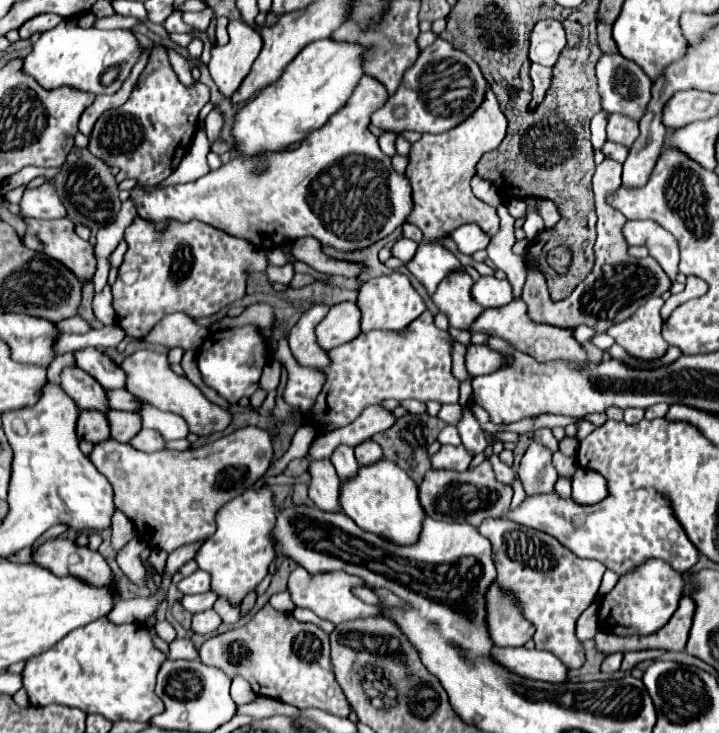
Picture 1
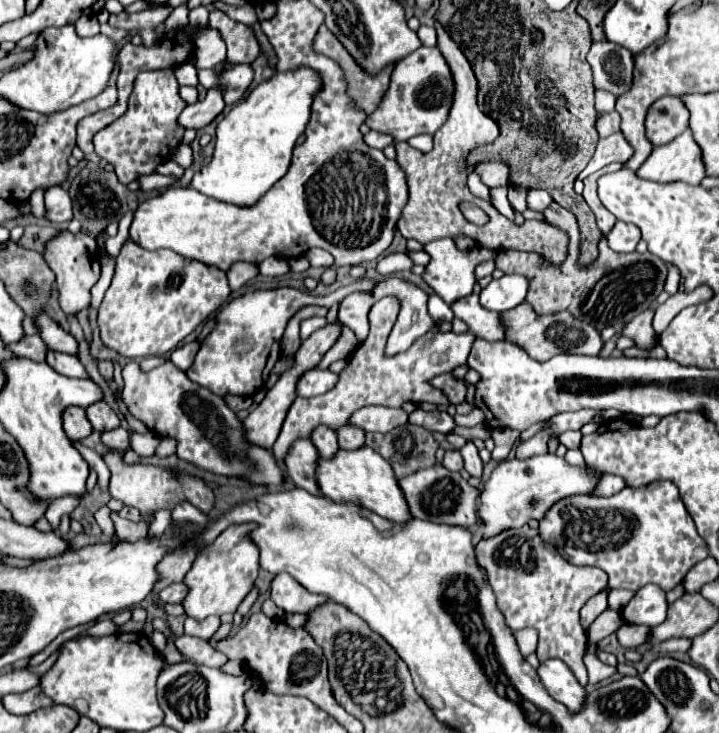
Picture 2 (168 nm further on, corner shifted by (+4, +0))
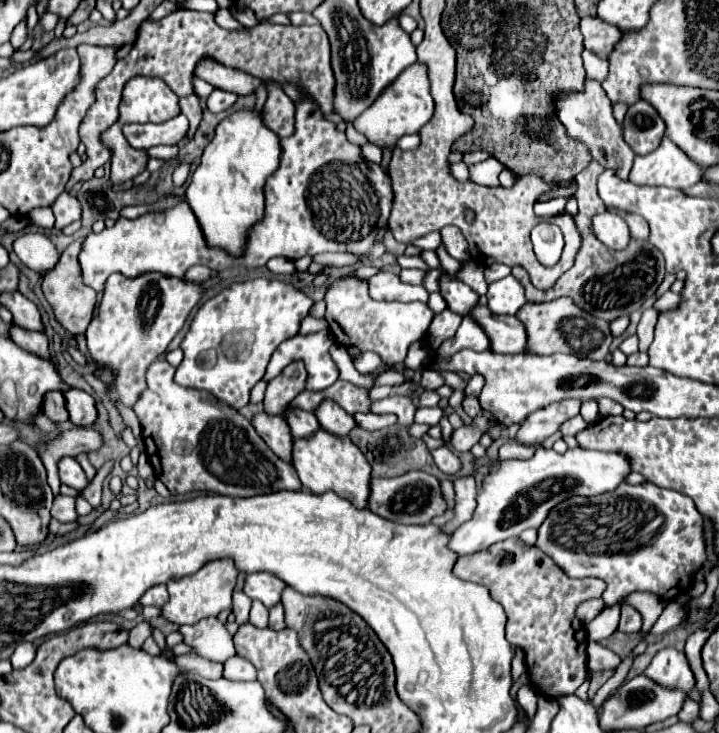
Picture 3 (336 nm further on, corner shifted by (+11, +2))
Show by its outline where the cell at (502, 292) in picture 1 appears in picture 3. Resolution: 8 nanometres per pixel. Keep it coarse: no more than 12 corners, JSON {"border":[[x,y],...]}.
{"border":[[513,276],[489,284],[489,310],[517,314],[527,302]]}

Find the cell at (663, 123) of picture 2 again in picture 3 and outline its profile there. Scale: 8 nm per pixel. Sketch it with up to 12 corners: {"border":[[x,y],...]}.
{"border":[[651,104],[629,106],[621,130],[637,156],[659,146],[665,124]]}

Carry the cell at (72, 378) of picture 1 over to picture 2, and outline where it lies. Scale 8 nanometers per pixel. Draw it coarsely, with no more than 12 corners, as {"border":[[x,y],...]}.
{"border":[[50,350],[46,362],[62,376],[90,378],[76,356]]}

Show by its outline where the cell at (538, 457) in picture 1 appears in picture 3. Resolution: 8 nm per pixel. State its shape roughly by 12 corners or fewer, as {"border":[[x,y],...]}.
{"border":[[581,400],[553,402],[533,412],[517,442],[543,442],[579,414]]}

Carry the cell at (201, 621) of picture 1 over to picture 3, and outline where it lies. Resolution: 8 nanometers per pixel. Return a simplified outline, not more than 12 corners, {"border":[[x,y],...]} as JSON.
{"border":[[213,616],[181,626],[183,642],[205,660],[235,656],[231,634]]}

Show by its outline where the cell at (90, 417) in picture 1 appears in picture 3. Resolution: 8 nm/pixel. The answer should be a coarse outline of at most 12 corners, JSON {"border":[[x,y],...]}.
{"border":[[53,390],[45,394],[41,414],[65,422],[65,398]]}

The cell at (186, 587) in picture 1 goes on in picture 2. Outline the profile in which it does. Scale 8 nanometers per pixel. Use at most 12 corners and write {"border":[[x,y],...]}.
{"border":[[184,582],[166,586],[158,596],[160,602],[182,602],[188,594]]}

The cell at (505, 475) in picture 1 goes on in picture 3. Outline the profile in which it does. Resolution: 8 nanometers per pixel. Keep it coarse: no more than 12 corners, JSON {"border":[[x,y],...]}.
{"border":[[539,448],[485,476],[461,558],[627,478],[621,452]]}

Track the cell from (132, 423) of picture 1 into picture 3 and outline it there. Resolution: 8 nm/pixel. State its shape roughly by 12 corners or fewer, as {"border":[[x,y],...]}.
{"border":[[77,388],[63,392],[69,420],[89,426],[97,418],[95,400]]}

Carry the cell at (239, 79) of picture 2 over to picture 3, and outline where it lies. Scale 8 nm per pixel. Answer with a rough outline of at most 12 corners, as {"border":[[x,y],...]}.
{"border":[[215,90],[207,98],[207,110],[223,112],[235,104],[237,96]]}

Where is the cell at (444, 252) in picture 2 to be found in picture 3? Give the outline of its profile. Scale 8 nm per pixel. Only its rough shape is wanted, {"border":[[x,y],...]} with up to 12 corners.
{"border":[[447,274],[441,296],[459,316],[469,316],[477,292]]}

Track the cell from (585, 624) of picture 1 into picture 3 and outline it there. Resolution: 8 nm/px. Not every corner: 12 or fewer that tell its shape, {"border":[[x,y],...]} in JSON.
{"border":[[601,598],[585,600],[577,608],[581,622],[591,622],[603,608]]}

